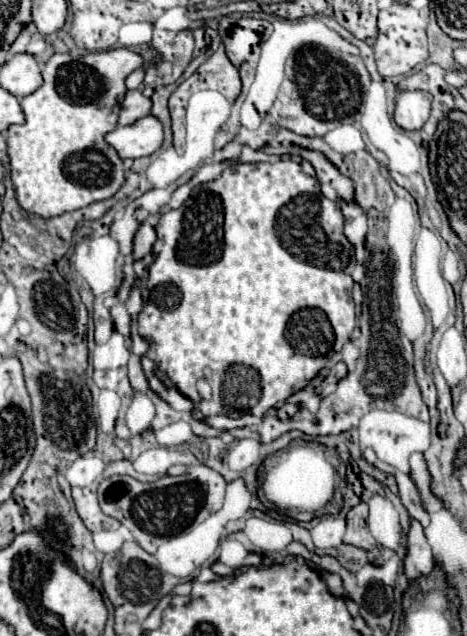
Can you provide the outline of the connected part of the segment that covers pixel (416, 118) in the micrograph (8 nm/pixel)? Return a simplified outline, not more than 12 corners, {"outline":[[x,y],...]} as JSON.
{"outline":[[401,90],[395,122],[405,130],[421,128],[431,112],[431,94]]}

